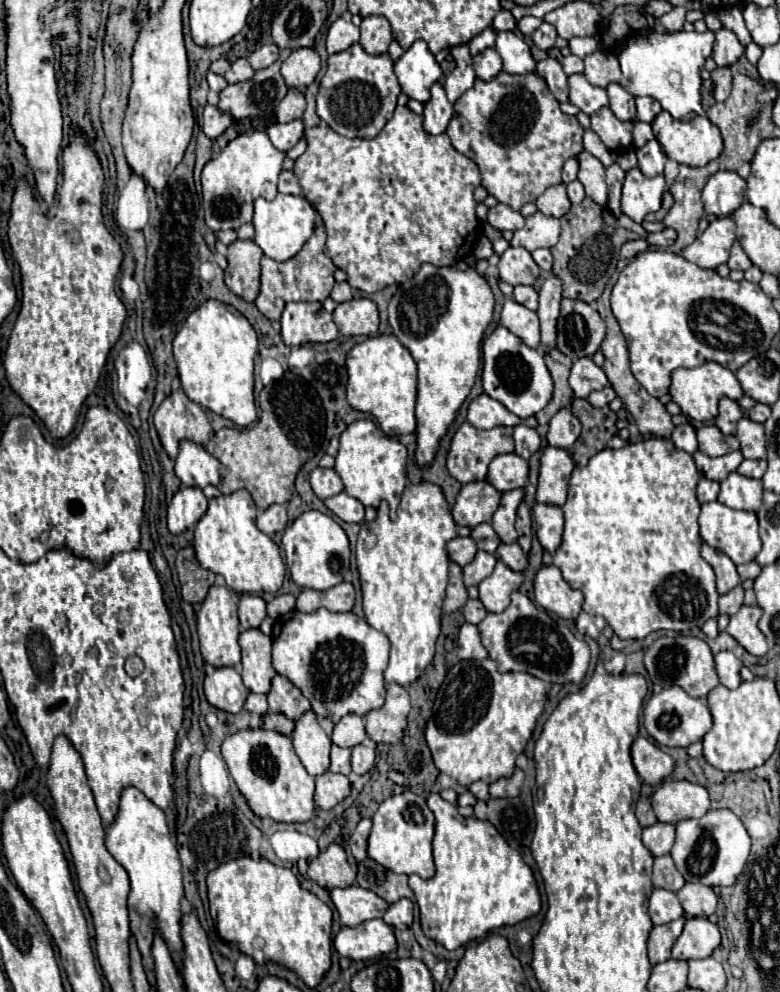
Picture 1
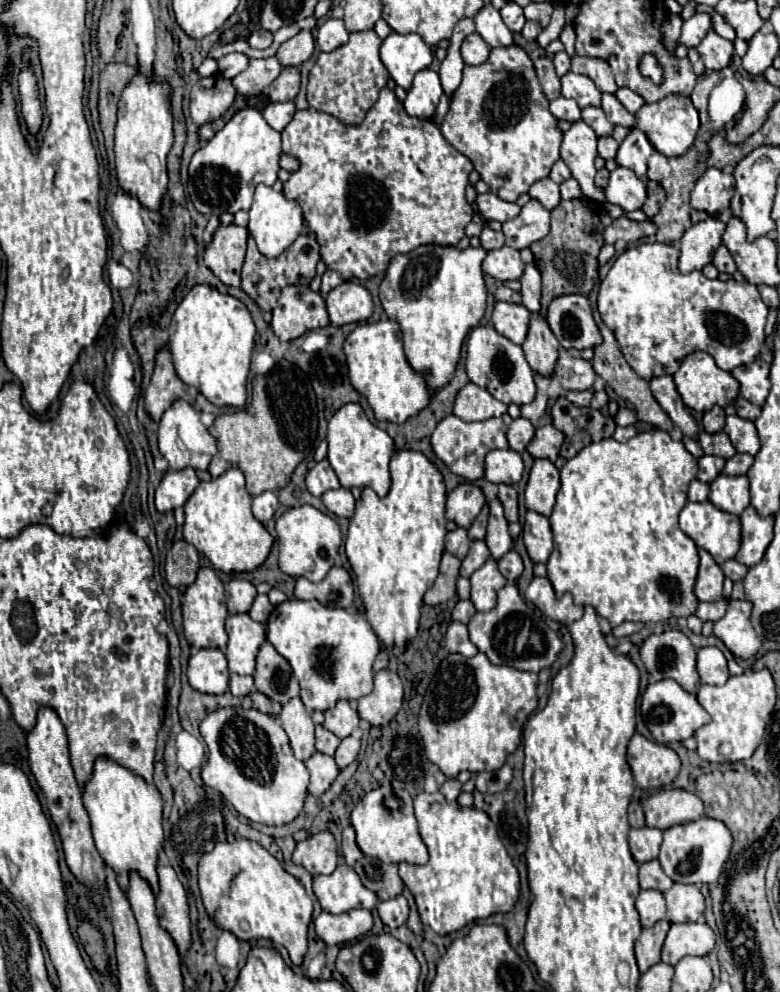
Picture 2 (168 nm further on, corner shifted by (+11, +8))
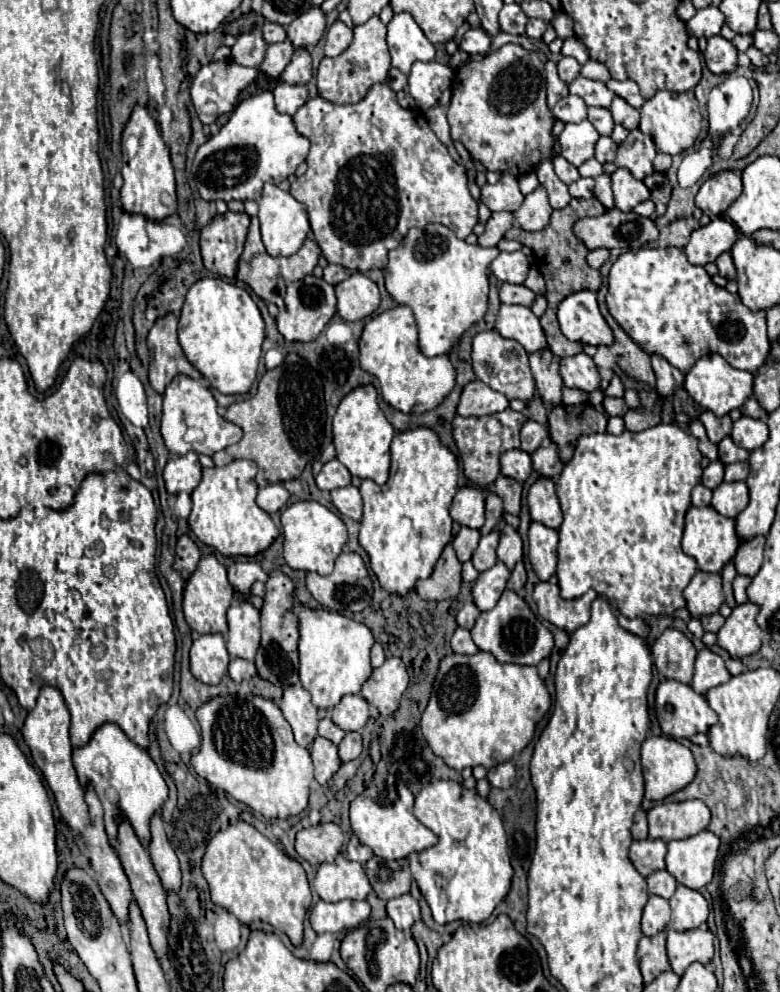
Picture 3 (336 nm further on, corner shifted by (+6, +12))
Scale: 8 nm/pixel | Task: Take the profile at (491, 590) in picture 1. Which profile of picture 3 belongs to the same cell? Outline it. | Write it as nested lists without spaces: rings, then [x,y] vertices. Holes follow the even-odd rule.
[[[497,561],[491,569],[481,571],[475,585],[473,585],[473,599],[475,605],[481,611],[493,609],[505,591],[505,583],[509,577],[509,569],[503,565],[503,561]]]

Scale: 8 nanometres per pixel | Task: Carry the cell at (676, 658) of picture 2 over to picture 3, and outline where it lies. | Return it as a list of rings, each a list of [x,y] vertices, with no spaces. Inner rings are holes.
[[[665,629],[651,645],[653,663],[661,675],[681,683],[693,679],[693,665],[697,649],[681,631]]]

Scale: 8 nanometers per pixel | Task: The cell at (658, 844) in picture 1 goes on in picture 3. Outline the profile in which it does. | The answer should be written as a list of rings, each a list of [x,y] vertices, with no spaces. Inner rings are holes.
[[[641,839],[631,843],[629,859],[635,869],[647,877],[647,873],[653,873],[655,869],[665,869],[665,853],[667,843],[663,839]]]

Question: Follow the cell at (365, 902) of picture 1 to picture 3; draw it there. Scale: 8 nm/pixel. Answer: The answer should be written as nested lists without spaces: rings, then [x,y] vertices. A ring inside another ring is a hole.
[[[339,855],[331,865],[323,863],[315,875],[315,891],[327,903],[343,899],[365,899],[371,893],[363,865]]]

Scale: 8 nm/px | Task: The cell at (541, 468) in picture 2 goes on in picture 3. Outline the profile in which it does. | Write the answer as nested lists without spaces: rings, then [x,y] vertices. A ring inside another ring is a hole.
[[[539,477],[531,485],[527,503],[529,503],[533,521],[539,521],[553,529],[559,529],[559,525],[563,521],[563,513],[561,513],[561,505],[559,505],[559,499],[555,493],[555,483],[551,477]]]

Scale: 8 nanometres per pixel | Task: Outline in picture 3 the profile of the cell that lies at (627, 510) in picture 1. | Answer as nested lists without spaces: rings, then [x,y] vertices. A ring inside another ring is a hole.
[[[659,423],[659,425],[645,429],[645,431],[639,431],[639,433],[633,433],[633,431],[625,431],[621,435],[593,433],[593,435],[581,437],[579,445],[575,447],[573,459],[565,465],[563,473],[557,479],[557,497],[559,497],[561,509],[563,509],[563,523],[559,527],[559,561],[557,561],[557,579],[559,579],[561,597],[563,599],[575,599],[575,597],[585,595],[589,589],[595,589],[599,595],[605,595],[609,601],[613,601],[617,605],[617,609],[629,619],[643,617],[643,615],[673,613],[675,609],[685,607],[687,601],[683,599],[683,589],[689,585],[691,577],[695,575],[697,561],[681,549],[681,539],[683,539],[685,513],[691,507],[691,491],[701,481],[701,475],[703,475],[701,459],[703,459],[703,455],[697,447],[697,439],[677,425]]]

